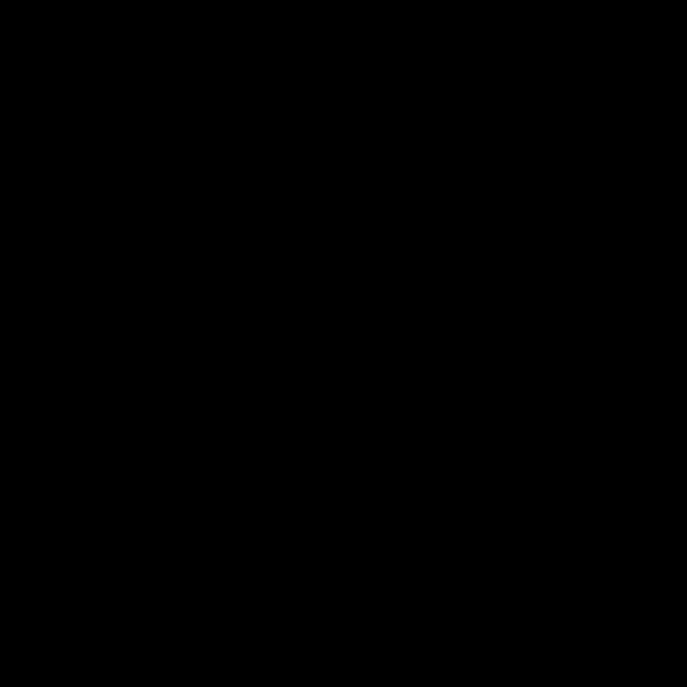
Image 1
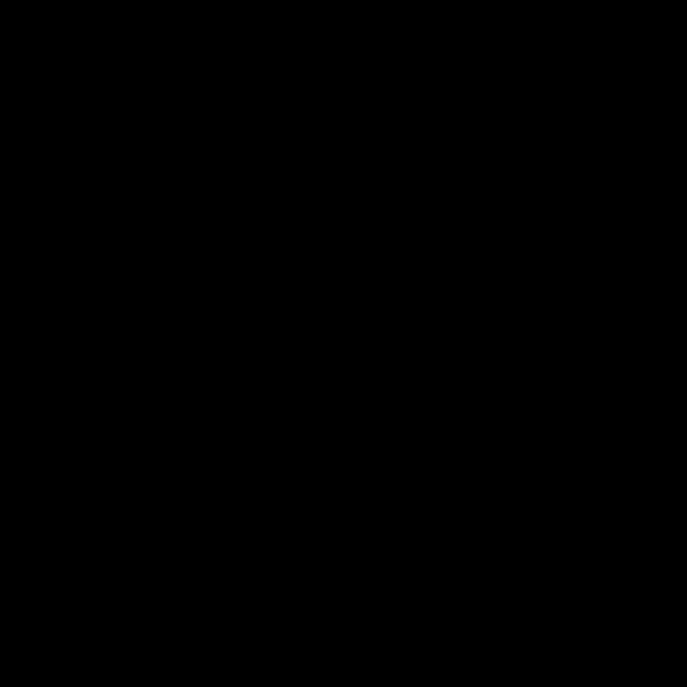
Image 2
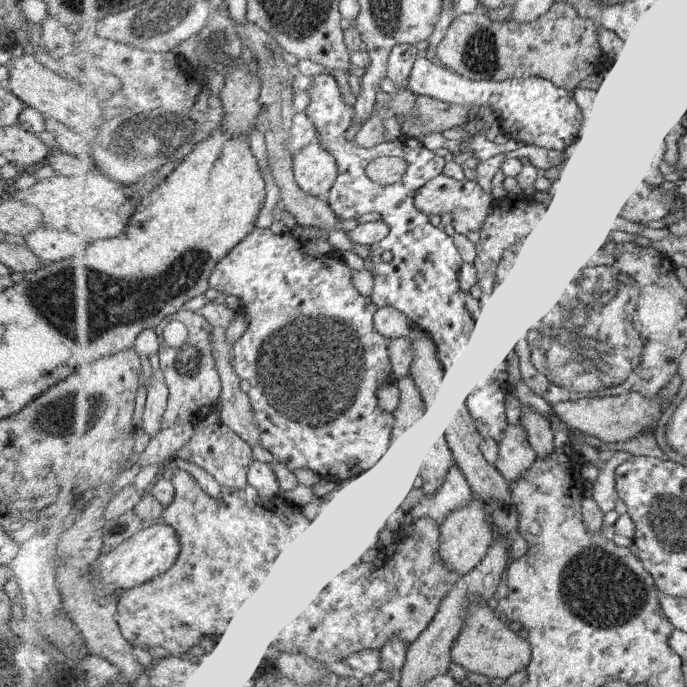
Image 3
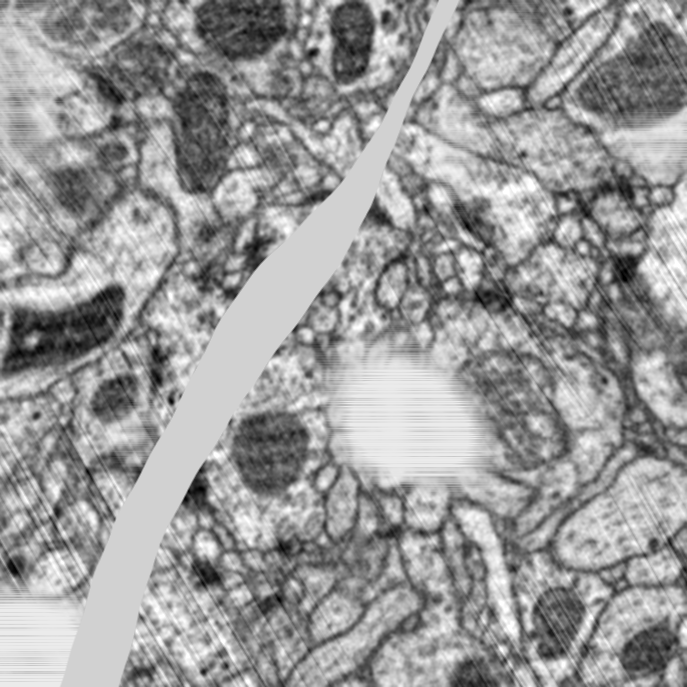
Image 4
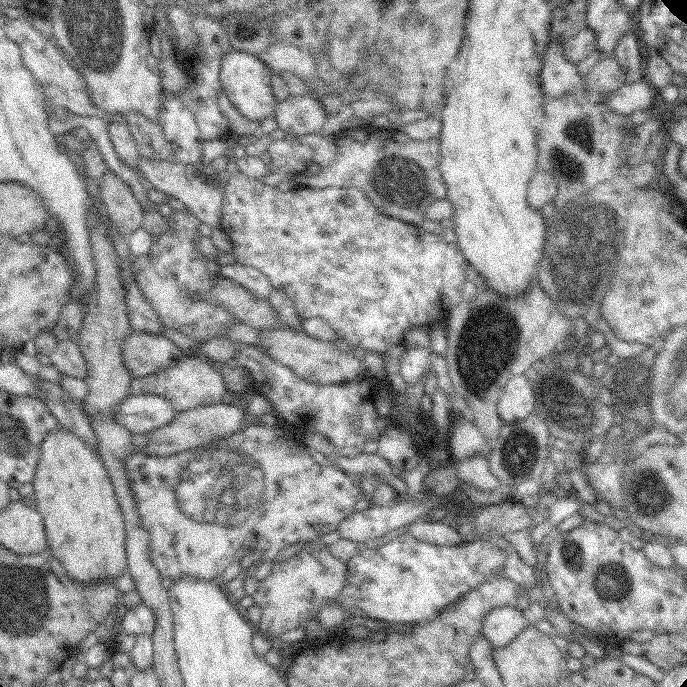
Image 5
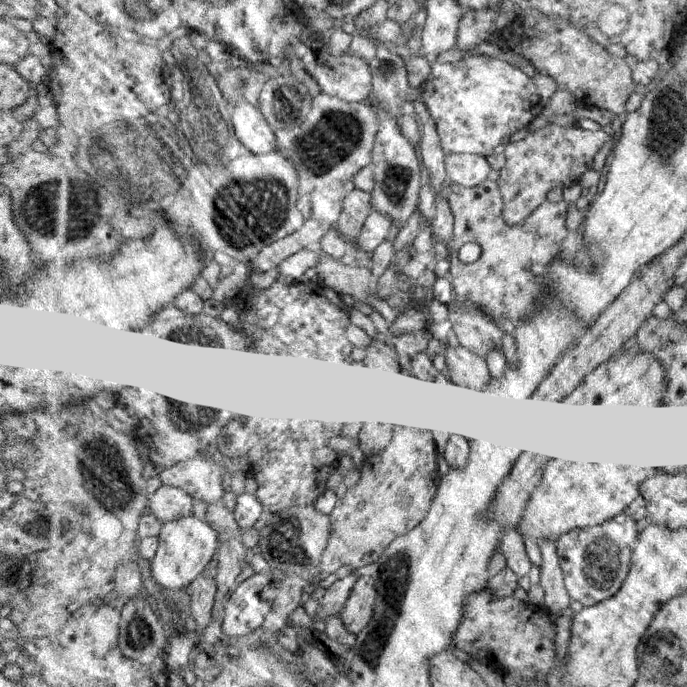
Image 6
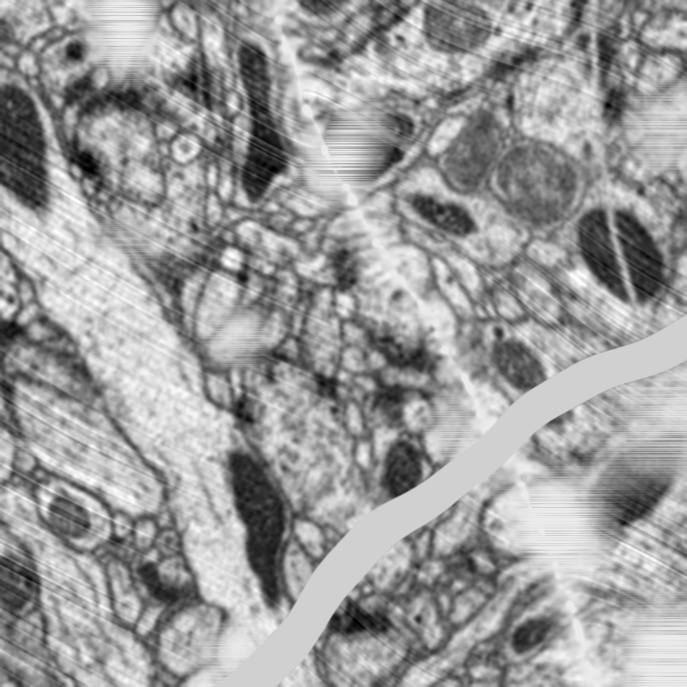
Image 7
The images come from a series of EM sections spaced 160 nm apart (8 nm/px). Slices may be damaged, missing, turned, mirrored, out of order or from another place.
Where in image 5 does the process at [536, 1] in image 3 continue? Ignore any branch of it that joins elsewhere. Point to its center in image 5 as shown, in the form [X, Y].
[499, 626]

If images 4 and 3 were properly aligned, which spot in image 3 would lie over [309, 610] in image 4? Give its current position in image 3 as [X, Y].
[424, 559]

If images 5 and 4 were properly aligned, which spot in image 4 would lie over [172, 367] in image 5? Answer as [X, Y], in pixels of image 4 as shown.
[421, 511]

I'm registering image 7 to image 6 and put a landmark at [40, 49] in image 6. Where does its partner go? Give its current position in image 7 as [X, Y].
[623, 54]

